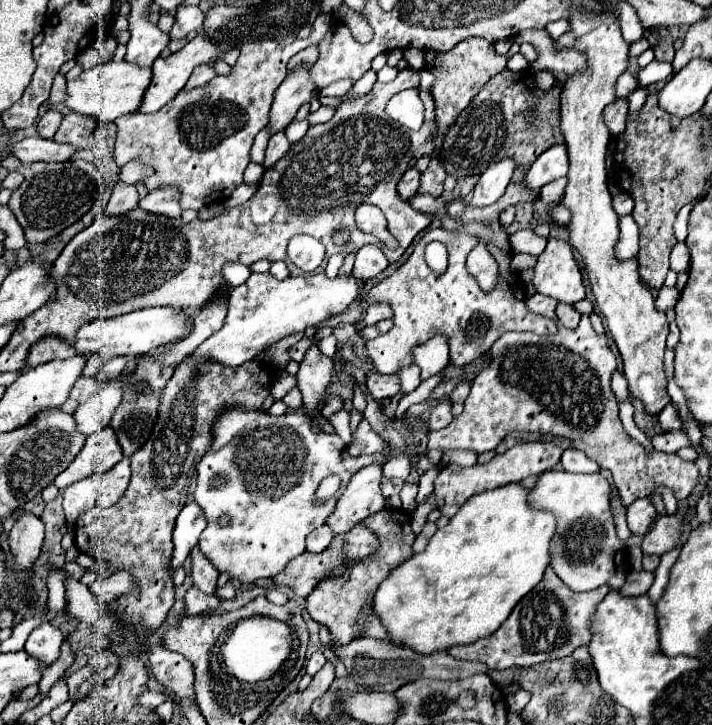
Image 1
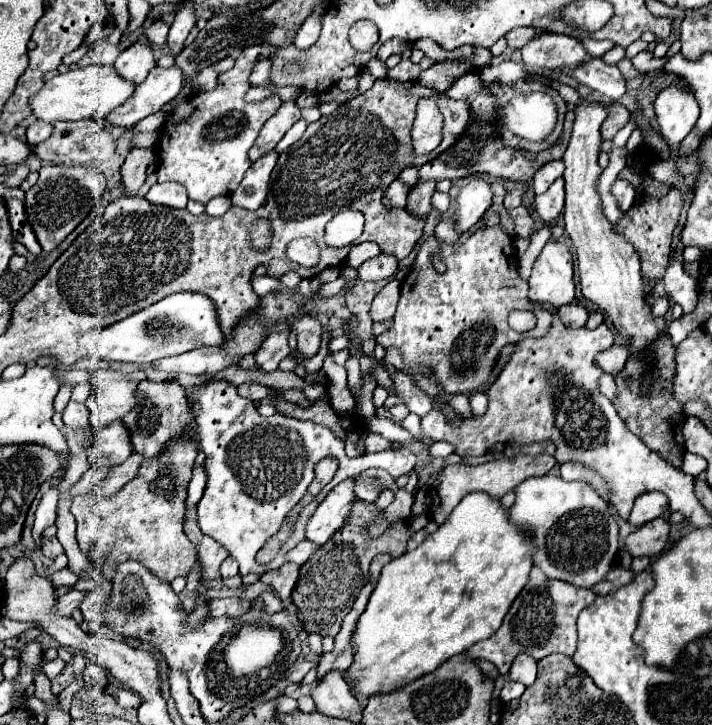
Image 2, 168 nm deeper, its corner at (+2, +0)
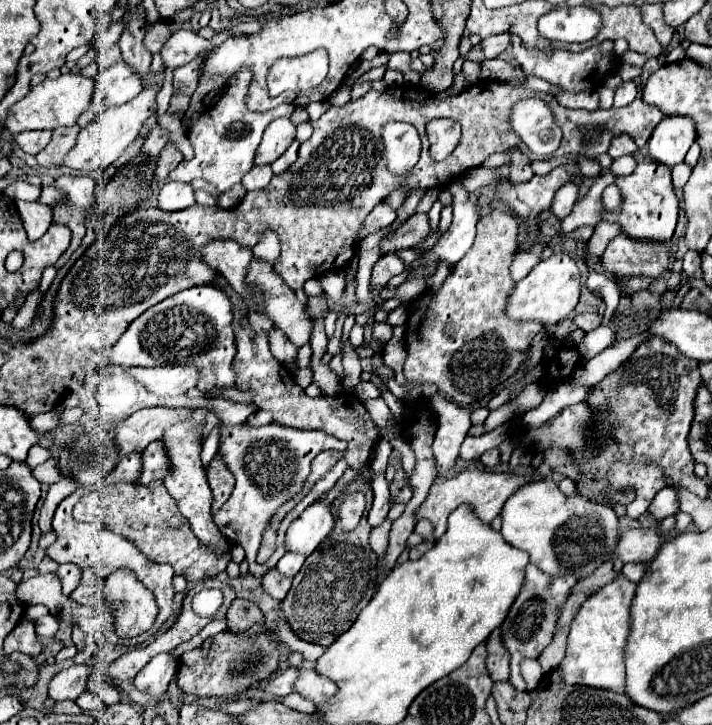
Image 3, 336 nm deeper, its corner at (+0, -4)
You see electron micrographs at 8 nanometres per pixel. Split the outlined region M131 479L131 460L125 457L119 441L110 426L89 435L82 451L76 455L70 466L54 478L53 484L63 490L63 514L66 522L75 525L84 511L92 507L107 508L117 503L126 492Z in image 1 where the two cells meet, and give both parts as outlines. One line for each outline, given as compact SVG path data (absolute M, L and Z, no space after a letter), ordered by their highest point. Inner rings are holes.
M110 426L89 435L82 451L76 455L70 466L54 478L53 484L58 490L66 489L86 477L104 473L114 468L124 458L122 448Z
M121 459L114 468L86 477L63 489L63 514L66 522L75 525L84 511L92 507L107 508L117 503L131 479L131 460Z

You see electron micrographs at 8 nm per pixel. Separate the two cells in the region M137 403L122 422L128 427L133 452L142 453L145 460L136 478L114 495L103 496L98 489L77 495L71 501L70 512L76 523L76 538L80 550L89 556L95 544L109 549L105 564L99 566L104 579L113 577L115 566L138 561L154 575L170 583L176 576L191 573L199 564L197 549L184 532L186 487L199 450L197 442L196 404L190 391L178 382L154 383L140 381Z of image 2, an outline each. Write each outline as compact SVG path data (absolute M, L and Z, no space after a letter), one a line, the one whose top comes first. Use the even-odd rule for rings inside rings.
M140 381L136 400L134 409L122 419L124 425L128 427L133 452L142 453L145 458L153 459L161 455L166 446L176 438L197 439L196 404L190 396L190 391L178 382L169 384Z
M176 438L156 458L145 458L136 478L114 495L103 496L98 489L77 495L71 501L70 512L76 523L76 538L80 550L89 556L95 544L109 549L105 564L99 566L104 579L113 577L115 566L138 561L154 575L170 583L176 576L191 573L199 564L197 549L184 532L186 487L199 450L195 438Z

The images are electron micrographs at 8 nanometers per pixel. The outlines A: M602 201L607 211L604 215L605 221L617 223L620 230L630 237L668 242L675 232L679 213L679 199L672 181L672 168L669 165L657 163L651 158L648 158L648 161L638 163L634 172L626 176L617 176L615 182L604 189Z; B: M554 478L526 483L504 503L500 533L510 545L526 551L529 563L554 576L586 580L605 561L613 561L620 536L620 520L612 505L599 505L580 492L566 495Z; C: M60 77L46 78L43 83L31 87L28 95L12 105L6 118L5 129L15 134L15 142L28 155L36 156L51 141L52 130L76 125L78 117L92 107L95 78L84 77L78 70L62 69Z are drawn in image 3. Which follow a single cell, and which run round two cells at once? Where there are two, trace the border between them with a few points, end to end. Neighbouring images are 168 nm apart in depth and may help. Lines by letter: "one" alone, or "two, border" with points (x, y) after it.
A: two, border (615, 182), (621, 195), (621, 203), (614, 212), (607, 213)
B: one
C: two, border (51, 130), (22, 130), (15, 134)

